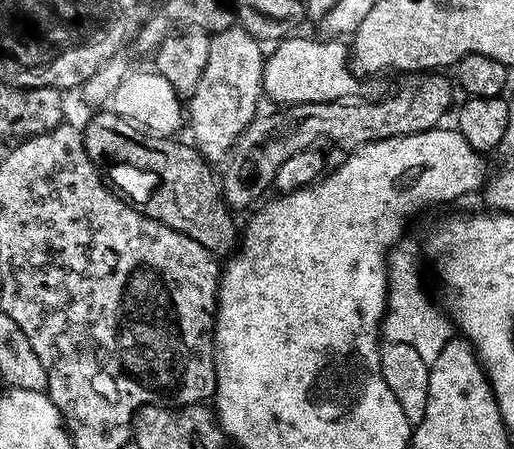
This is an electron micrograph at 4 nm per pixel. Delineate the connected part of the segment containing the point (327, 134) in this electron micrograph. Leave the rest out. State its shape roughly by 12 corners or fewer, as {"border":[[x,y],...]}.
{"border":[[421,74],[385,99],[257,114],[223,164],[236,213],[323,139],[351,153],[445,122],[454,87]]}

